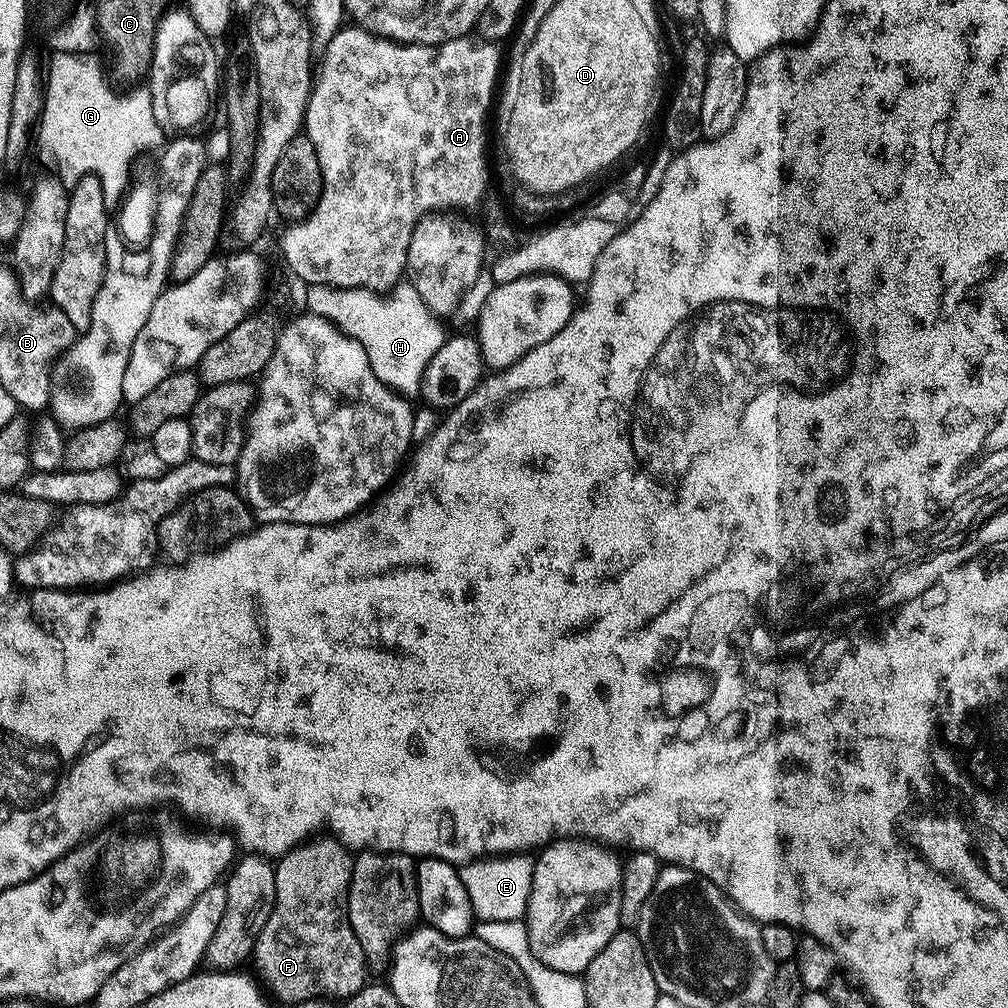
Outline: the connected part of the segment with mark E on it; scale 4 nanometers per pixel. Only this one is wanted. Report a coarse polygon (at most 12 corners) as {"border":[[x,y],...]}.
{"border":[[505,854],[459,869],[473,917],[528,915],[533,857]]}

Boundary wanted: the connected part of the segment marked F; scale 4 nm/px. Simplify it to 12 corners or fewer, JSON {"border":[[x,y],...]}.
{"border":[[328,834],[275,861],[254,949],[288,1006],[366,983],[345,911],[353,853]]}

